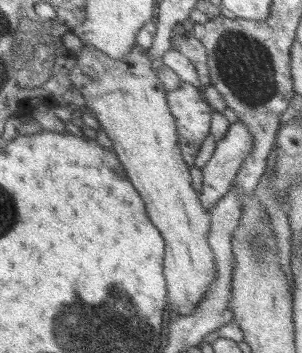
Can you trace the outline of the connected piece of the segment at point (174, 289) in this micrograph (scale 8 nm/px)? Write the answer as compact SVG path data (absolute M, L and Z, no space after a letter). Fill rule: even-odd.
M84 44L80 51L81 54L76 56L75 67L69 74L69 81L87 100L85 107L89 108L93 116L99 120L103 131L111 140L113 152L120 160L125 174L129 176L129 182L141 195L149 220L161 233L165 241L163 275L169 308L181 316L187 316L197 308L197 304L211 288L211 282L215 281L217 275L217 268L211 245L208 243L210 213L203 207L198 192L191 185L189 167L177 145L176 120L167 104L167 90L163 88L163 83L152 70L148 50L136 44L131 48L129 55L120 60L112 60L89 44Z

